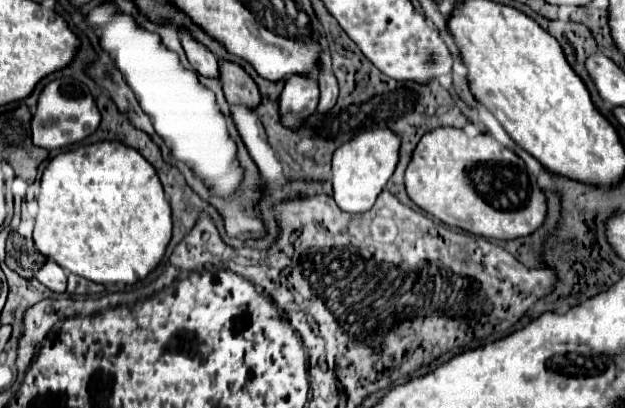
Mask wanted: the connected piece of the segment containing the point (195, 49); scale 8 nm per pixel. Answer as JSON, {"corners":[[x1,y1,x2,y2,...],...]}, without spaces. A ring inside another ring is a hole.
{"corners":[[181,31,181,43,187,53,189,63,193,65,193,69,199,75,209,77,209,79,219,79,219,63,211,51,207,51,203,45,199,45,187,31]]}

